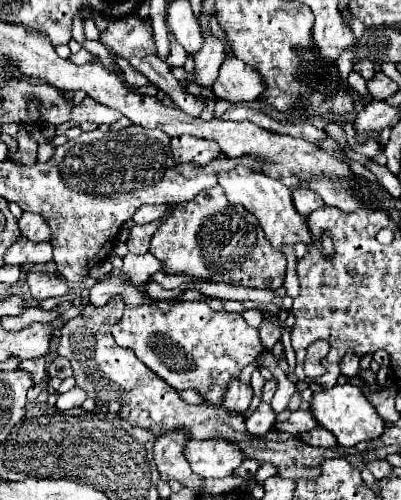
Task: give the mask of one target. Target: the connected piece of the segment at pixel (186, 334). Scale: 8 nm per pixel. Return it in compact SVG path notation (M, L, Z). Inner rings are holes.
M179 303L169 311L141 305L127 309L111 333L121 347L129 347L153 369L163 381L175 389L197 389L205 403L221 405L227 385L241 373L245 365L263 351L259 331L249 327L239 313L213 311L207 303Z

